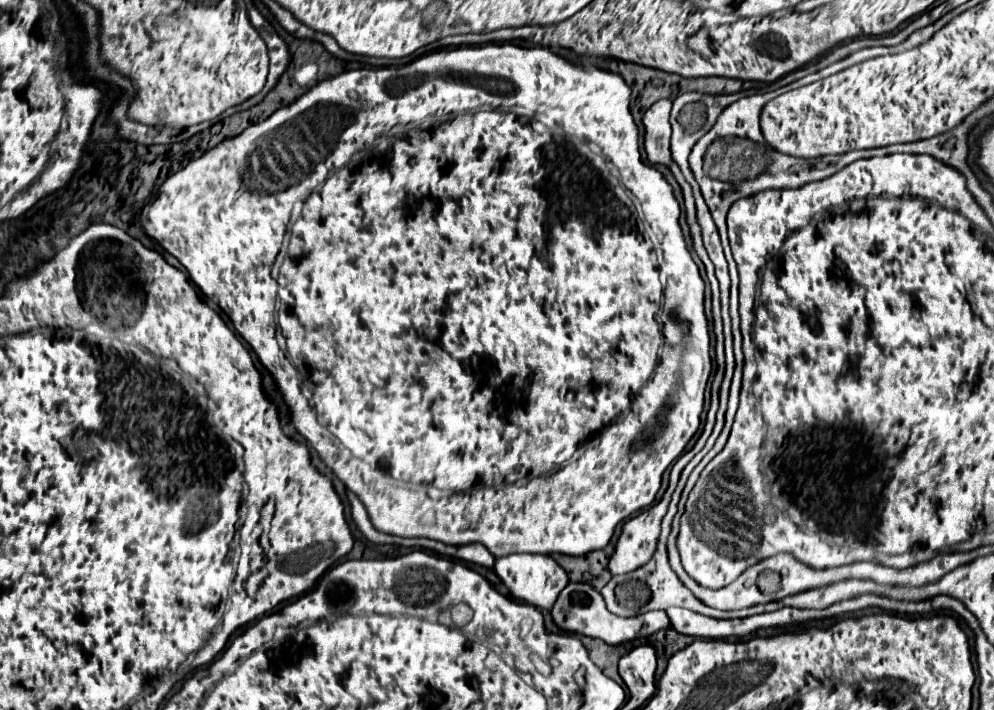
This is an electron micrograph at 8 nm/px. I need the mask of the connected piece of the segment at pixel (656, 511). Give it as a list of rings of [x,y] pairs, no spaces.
[[[669,488],[655,506],[631,518],[623,526],[623,532],[617,540],[615,554],[609,560],[609,570],[613,574],[627,574],[651,560],[661,536],[661,520],[667,514],[671,494],[673,490]]]

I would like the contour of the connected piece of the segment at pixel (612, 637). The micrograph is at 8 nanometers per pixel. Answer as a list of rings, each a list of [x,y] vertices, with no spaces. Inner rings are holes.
[[[569,582],[565,586],[565,590],[559,594],[551,614],[553,614],[553,620],[559,628],[575,632],[575,634],[599,638],[607,644],[621,644],[621,642],[631,642],[631,640],[637,640],[637,638],[645,638],[645,636],[651,636],[651,634],[655,634],[663,628],[669,628],[669,624],[671,624],[663,610],[645,612],[645,614],[635,616],[635,618],[615,616],[607,610],[603,596],[591,584],[579,584],[579,582]]]

